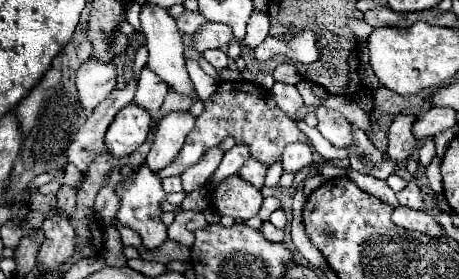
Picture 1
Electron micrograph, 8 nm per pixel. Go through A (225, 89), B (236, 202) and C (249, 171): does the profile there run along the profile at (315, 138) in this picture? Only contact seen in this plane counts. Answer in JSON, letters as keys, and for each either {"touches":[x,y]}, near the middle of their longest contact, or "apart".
{"A":{"touches":[302,131]},"B":"apart","C":"apart"}

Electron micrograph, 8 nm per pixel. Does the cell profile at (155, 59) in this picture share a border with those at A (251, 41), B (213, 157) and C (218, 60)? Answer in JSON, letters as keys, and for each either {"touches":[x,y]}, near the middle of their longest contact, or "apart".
{"A":"apart","B":"apart","C":"apart"}

